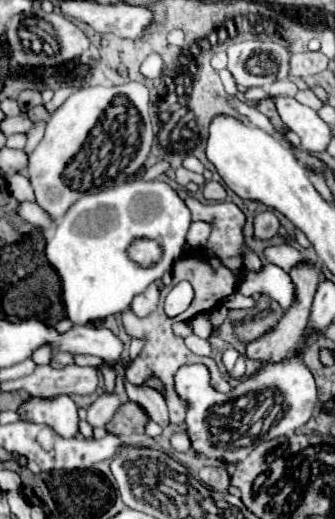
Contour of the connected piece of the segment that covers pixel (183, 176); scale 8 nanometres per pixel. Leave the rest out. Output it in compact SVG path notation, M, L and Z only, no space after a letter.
M178 168L178 170L176 170L176 182L178 182L180 186L186 186L188 182L196 182L196 184L202 186L202 174L190 172L190 170L186 170L186 168Z

